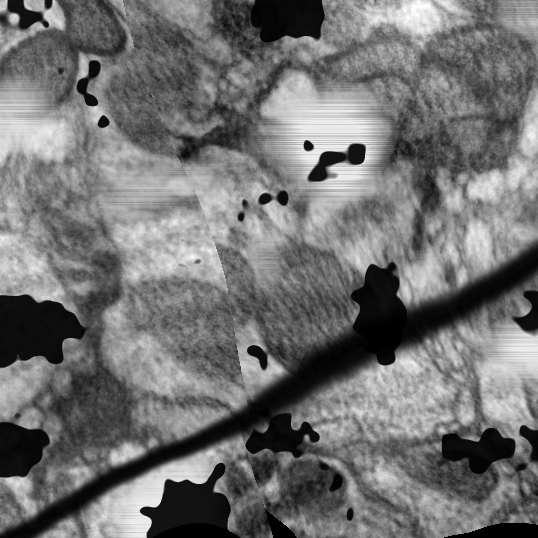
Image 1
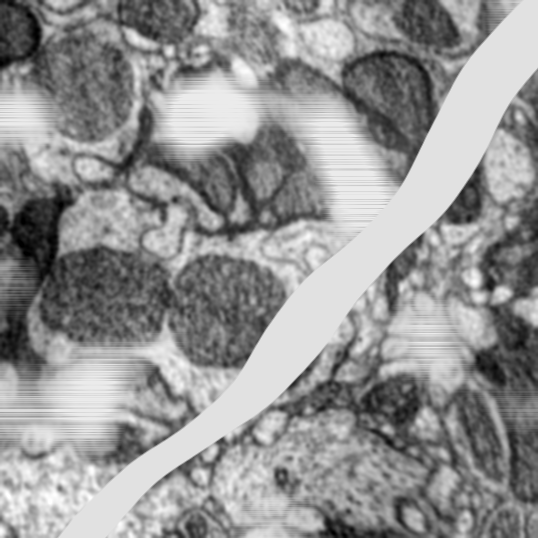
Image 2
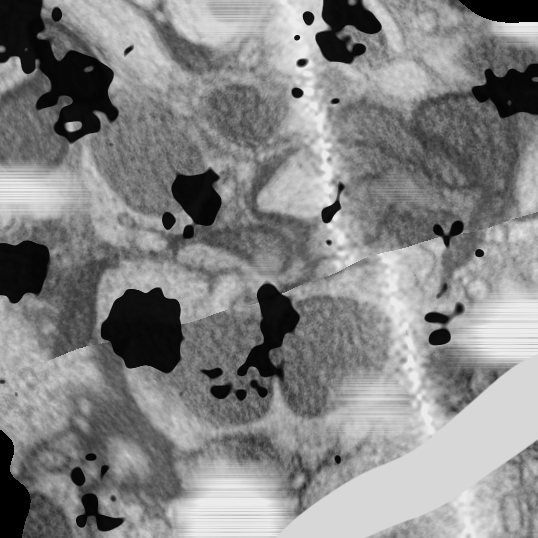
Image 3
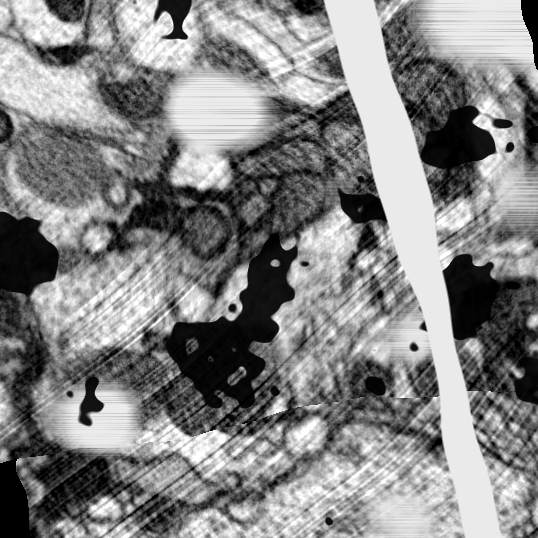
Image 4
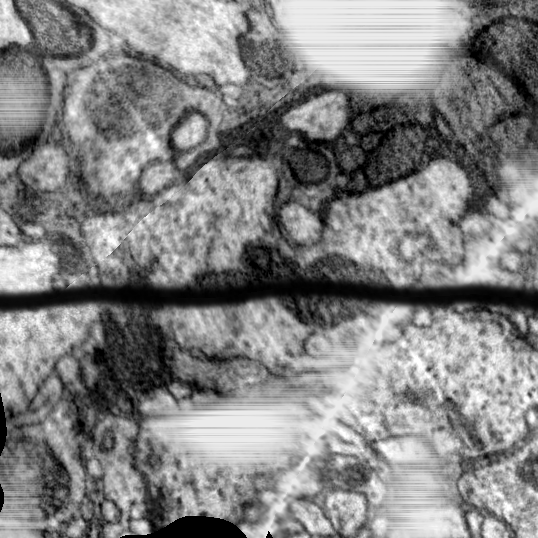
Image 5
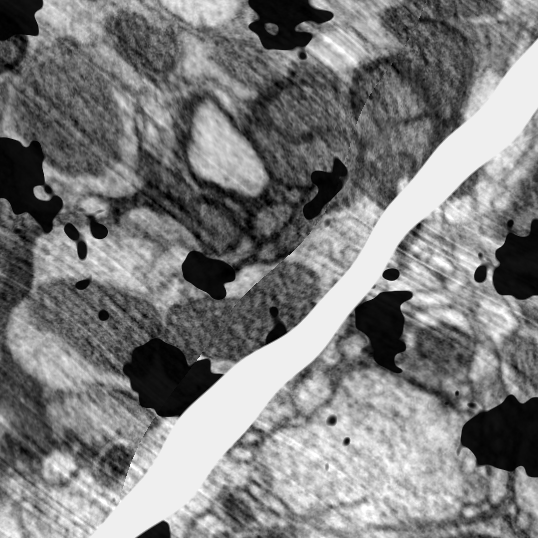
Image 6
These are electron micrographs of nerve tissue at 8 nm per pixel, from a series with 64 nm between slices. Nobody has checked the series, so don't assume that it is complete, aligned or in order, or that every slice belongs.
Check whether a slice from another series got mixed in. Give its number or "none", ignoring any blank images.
none

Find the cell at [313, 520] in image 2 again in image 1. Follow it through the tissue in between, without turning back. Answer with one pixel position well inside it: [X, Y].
[330, 436]

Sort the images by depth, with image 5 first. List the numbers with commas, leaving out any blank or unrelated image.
5, 4, 1, 6, 3, 2

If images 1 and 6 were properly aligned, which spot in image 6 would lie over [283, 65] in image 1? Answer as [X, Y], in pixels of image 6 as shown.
[196, 102]

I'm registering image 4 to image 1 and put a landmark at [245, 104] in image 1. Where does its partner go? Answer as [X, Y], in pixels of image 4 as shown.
[154, 173]

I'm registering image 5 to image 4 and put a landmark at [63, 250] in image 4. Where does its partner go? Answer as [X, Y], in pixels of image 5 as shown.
[115, 196]

